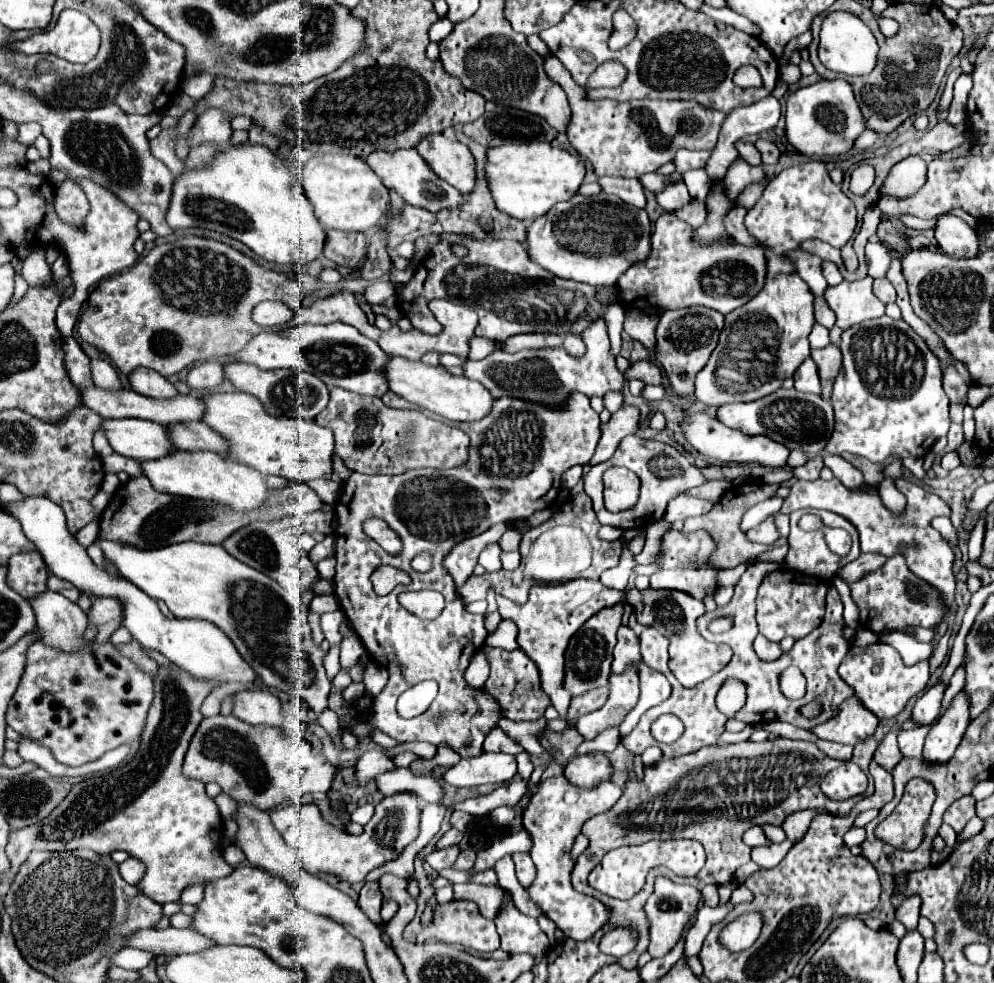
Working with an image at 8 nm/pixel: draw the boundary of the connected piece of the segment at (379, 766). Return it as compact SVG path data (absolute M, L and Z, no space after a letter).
M365 751L363 757L365 757L365 761L357 761L357 765L355 765L355 781L361 787L373 783L383 773L397 769L397 765L379 751Z

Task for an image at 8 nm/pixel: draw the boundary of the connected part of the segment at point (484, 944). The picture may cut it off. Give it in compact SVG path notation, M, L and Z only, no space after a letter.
M449 901L449 903L435 903L433 905L433 919L423 931L419 933L421 941L427 941L429 937L439 939L443 943L453 943L453 945L463 945L465 949L475 949L479 953L493 953L499 949L499 935L495 923L485 919L479 913L479 907L473 901Z

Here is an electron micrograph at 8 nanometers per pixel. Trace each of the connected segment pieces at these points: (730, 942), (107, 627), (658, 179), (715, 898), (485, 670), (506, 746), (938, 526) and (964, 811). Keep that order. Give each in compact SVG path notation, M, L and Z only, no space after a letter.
M745 913L721 931L721 943L729 951L743 951L755 943L755 937L759 933L761 933L761 915Z
M93 599L91 609L87 611L89 625L97 627L95 641L109 641L111 633L121 625L121 605L115 599Z
M647 173L647 175L641 175L641 177L639 177L639 183L641 183L645 189L653 191L653 193L657 193L657 191L665 185L665 181L669 181L669 175L655 175L655 173Z
M707 885L701 891L705 905L715 907L719 904L718 888L715 885Z
M479 651L479 653L473 655L469 667L465 669L465 681L469 683L469 687L479 689L479 687L485 685L487 677L489 677L489 663L487 663L487 659Z
M493 729L487 733L485 743L483 743L483 751L501 751L501 753L509 753L509 755L519 755L523 749L511 741L501 729Z
M936 517L931 525L943 535L943 539L945 539L951 547L959 547L959 535L957 535L955 527L951 525L949 517Z
M966 795L957 799L943 815L943 823L951 825L957 833L961 833L961 829L965 827L965 823L969 819L973 819L977 813L975 813L976 800L972 795Z

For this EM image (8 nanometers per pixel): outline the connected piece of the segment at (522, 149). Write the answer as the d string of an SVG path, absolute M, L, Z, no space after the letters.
M509 143L487 149L485 179L495 207L523 223L545 215L555 203L567 201L579 189L585 175L585 161L549 143Z

